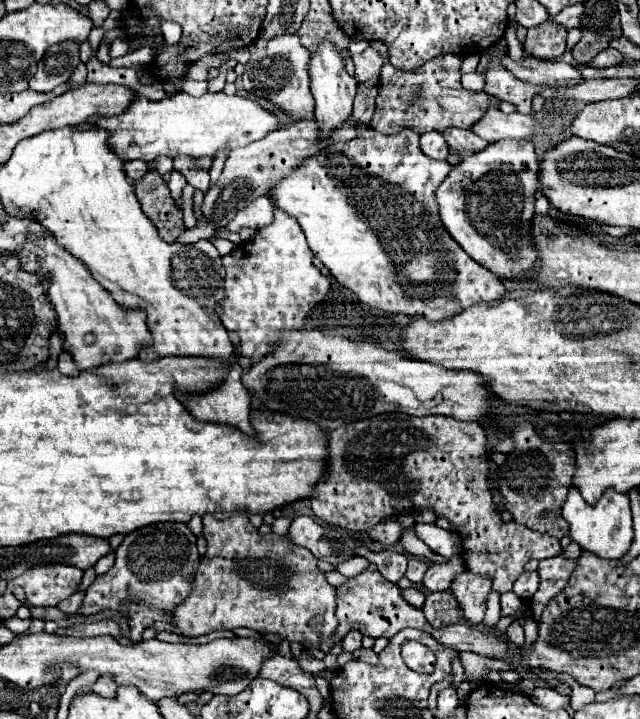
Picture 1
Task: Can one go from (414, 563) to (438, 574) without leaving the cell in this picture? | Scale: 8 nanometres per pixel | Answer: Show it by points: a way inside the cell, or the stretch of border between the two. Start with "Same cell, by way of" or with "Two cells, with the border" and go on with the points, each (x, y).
Two cells, with the border (422, 583), (423, 577), (427, 572), (429, 564)

